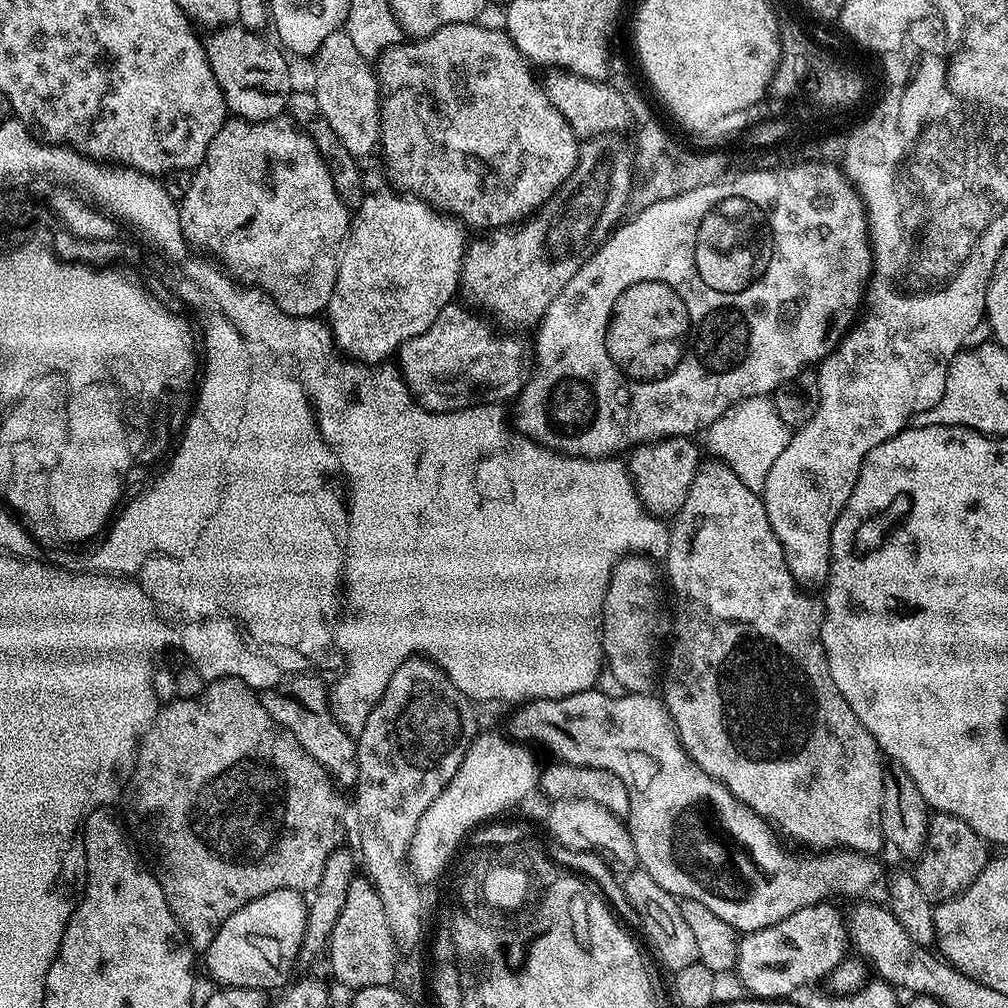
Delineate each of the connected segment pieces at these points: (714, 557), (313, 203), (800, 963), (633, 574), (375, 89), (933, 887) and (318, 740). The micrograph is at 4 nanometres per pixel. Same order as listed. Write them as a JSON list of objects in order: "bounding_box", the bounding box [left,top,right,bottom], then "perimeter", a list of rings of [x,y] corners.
[{"bounding_box":[662,458,886,854],"perimeter":[[[708,458],[697,468],[694,482],[690,482],[690,490],[686,494],[686,502],[682,502],[673,520],[676,521],[671,521],[670,524],[666,561],[668,560],[668,580],[672,583],[673,594],[677,596],[676,617],[672,620],[676,637],[672,640],[672,657],[668,660],[668,669],[665,672],[663,669],[662,672],[662,699],[688,757],[706,774],[722,781],[737,800],[741,800],[777,829],[780,827],[782,831],[789,832],[800,840],[821,840],[828,844],[824,846],[831,846],[836,850],[876,854],[874,852],[886,844],[884,831],[880,829],[886,764],[878,742],[872,737],[870,730],[866,730],[866,726],[858,722],[858,714],[850,710],[846,698],[838,694],[834,678],[830,678],[830,666],[822,642],[824,605],[819,599],[815,600],[814,597],[800,592],[804,590],[792,577],[788,559],[782,550],[782,542],[778,542],[778,534],[770,524],[763,495],[757,489],[746,486],[746,482],[742,482],[742,478],[738,478],[738,474],[734,474],[731,466],[723,460]]]},{"bounding_box":[178,115,350,317],"perimeter":[[[287,115],[255,122],[225,119],[222,130],[210,142],[210,150],[206,150],[202,162],[192,172],[190,190],[186,190],[178,207],[185,241],[215,258],[245,285],[268,293],[283,312],[315,317],[327,309],[338,278],[340,254],[350,231],[350,210],[334,186],[322,154]]]},{"bounding_box":[734,901,850,999],"perimeter":[[[820,901],[788,915],[782,922],[771,924],[760,931],[745,933],[737,943],[736,965],[734,970],[743,983],[745,991],[753,997],[781,999],[795,995],[798,991],[832,971],[848,950],[850,937],[845,917],[838,914],[836,907]]]},{"bounding_box":[600,554,660,694],"perimeter":[[[629,554],[619,559],[612,572],[612,577],[608,583],[608,589],[604,595],[604,617],[600,629],[604,631],[604,659],[607,671],[612,671],[612,676],[621,684],[623,691],[628,694],[648,694],[653,691],[652,687],[658,684],[658,668],[656,672],[656,627],[660,624],[660,596],[656,593],[656,568],[652,565],[651,559],[640,554]]]},{"bounding_box":[314,30,382,158],"perimeter":[[[341,30],[330,34],[326,42],[317,50],[314,57],[316,63],[316,85],[314,91],[318,98],[318,106],[322,106],[322,114],[339,136],[342,146],[354,157],[365,158],[372,151],[380,148],[380,110],[382,97],[380,82],[373,65],[350,42],[348,33]]]},{"bounding_box":[914,812,990,902],"perimeter":[[[936,812],[928,822],[928,837],[924,849],[915,857],[914,875],[922,894],[933,902],[949,900],[966,891],[978,878],[990,859],[989,845],[962,818],[951,816],[948,812]]]},{"bounding_box":[260,689,357,787],"perimeter":[[[265,689],[260,695],[263,709],[274,722],[287,730],[304,750],[322,765],[337,785],[353,787],[357,778],[355,739],[331,715],[316,714],[300,701],[280,693],[277,689]]]}]

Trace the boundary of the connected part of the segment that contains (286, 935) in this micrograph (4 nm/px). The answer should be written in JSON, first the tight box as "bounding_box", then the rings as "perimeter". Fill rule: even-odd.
{"bounding_box":[206,888,308,990],"perimeter":[[[275,888],[273,892],[262,894],[226,918],[210,943],[206,953],[207,959],[228,960],[224,968],[232,972],[226,978],[226,984],[230,987],[257,986],[272,990],[276,984],[275,978],[272,977],[276,968],[264,960],[295,961],[300,954],[307,917],[308,906],[301,893],[289,888]]]}

